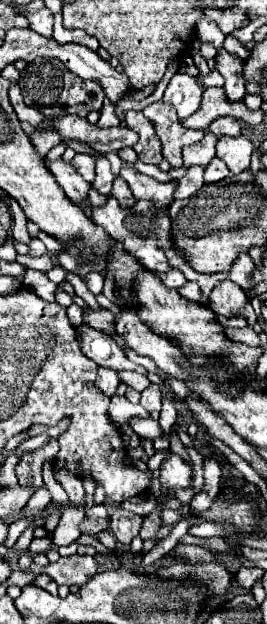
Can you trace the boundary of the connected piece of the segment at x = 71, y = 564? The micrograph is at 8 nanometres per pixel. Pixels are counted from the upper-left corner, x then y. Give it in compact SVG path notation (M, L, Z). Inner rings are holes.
M68 556L68 558L60 558L54 564L48 566L38 566L38 564L30 564L30 568L26 568L26 572L32 574L46 574L50 576L58 586L66 584L66 586L84 586L88 582L88 578L96 576L100 572L100 566L96 562L96 558L92 556Z

